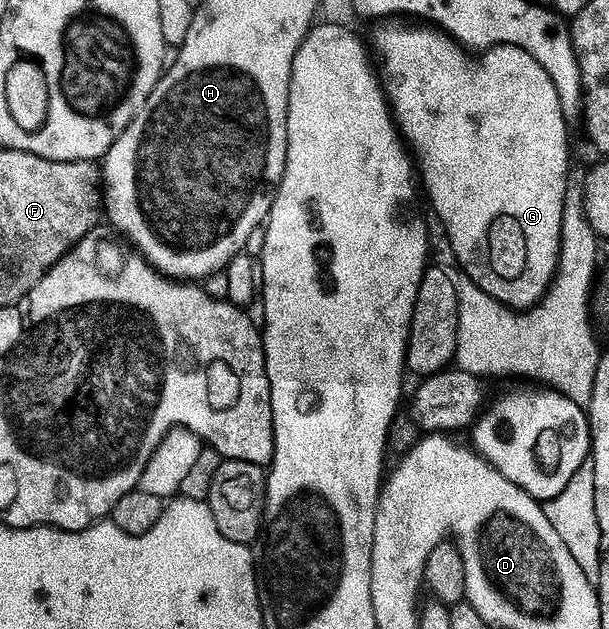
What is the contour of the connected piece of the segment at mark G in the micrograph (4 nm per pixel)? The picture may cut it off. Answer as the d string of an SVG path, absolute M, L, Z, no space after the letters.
M390 16L375 21L368 44L371 49L376 48L379 56L384 60L390 78L383 79L383 93L386 95L393 121L401 137L405 139L408 146L410 141L409 149L416 159L417 173L418 170L422 173L422 182L426 185L430 206L446 229L446 238L450 241L451 252L454 253L453 261L480 289L488 292L488 296L492 296L497 302L502 302L511 308L529 308L546 293L546 287L550 285L554 271L558 269L558 245L562 239L562 209L568 181L566 165L570 162L570 142L566 139L568 123L561 114L556 88L553 87L548 72L544 72L544 68L541 68L528 52L510 43L491 46L479 57L480 62L468 62L466 57L460 55L461 47L451 39L443 35L437 36L436 33L427 32L426 29L418 26L410 28L398 26L394 21L396 20Z

